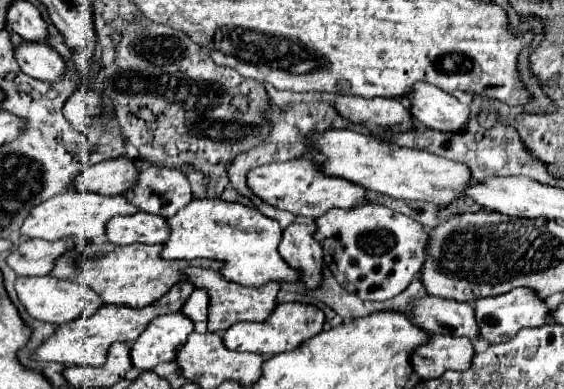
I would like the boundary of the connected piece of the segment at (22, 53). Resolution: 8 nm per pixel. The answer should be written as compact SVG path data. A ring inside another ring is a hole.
M22 43L16 47L16 61L22 71L38 81L62 81L66 63L56 49L44 43Z

